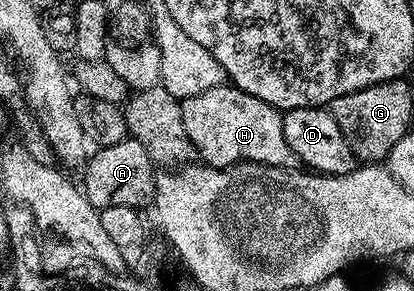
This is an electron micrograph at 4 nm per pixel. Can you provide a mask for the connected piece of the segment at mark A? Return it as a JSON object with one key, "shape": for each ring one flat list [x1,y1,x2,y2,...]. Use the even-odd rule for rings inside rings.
{"shape":[[126,139,122,143,97,148,95,152,96,154,93,157,91,154,87,158,86,164,83,166,83,169,85,169,82,188,86,199,96,210,99,211,106,207,134,207,135,209,143,210,144,205,151,206,153,204,156,195,157,170,154,168,154,163,150,159,146,147,142,147,142,143]]}

